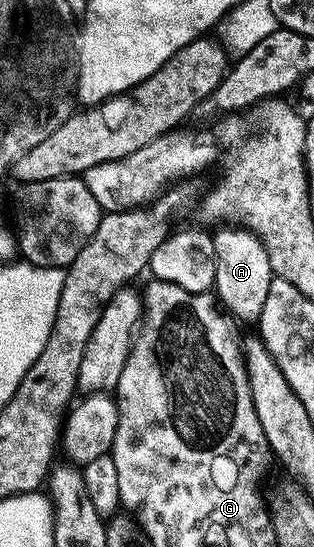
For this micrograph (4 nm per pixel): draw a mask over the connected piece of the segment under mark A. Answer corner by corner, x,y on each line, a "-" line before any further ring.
228,230
215,233
214,258
216,259
216,282
214,295
229,316
240,320
259,321
270,282
274,279
266,250
252,232

